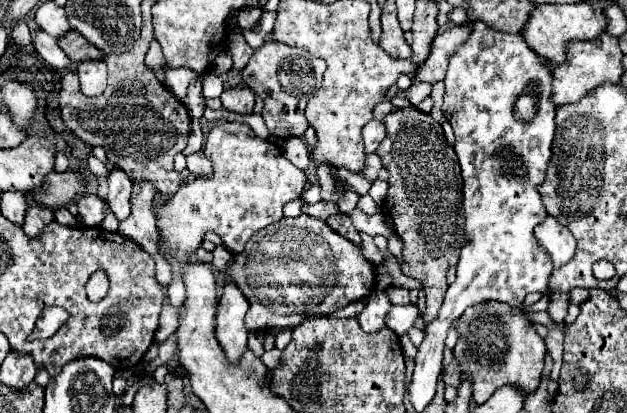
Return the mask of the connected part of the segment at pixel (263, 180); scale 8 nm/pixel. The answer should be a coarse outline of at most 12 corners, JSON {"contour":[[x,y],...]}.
{"contour":[[217,124],[203,152],[215,174],[161,204],[179,266],[207,230],[239,254],[301,198],[305,172],[247,124]]}

